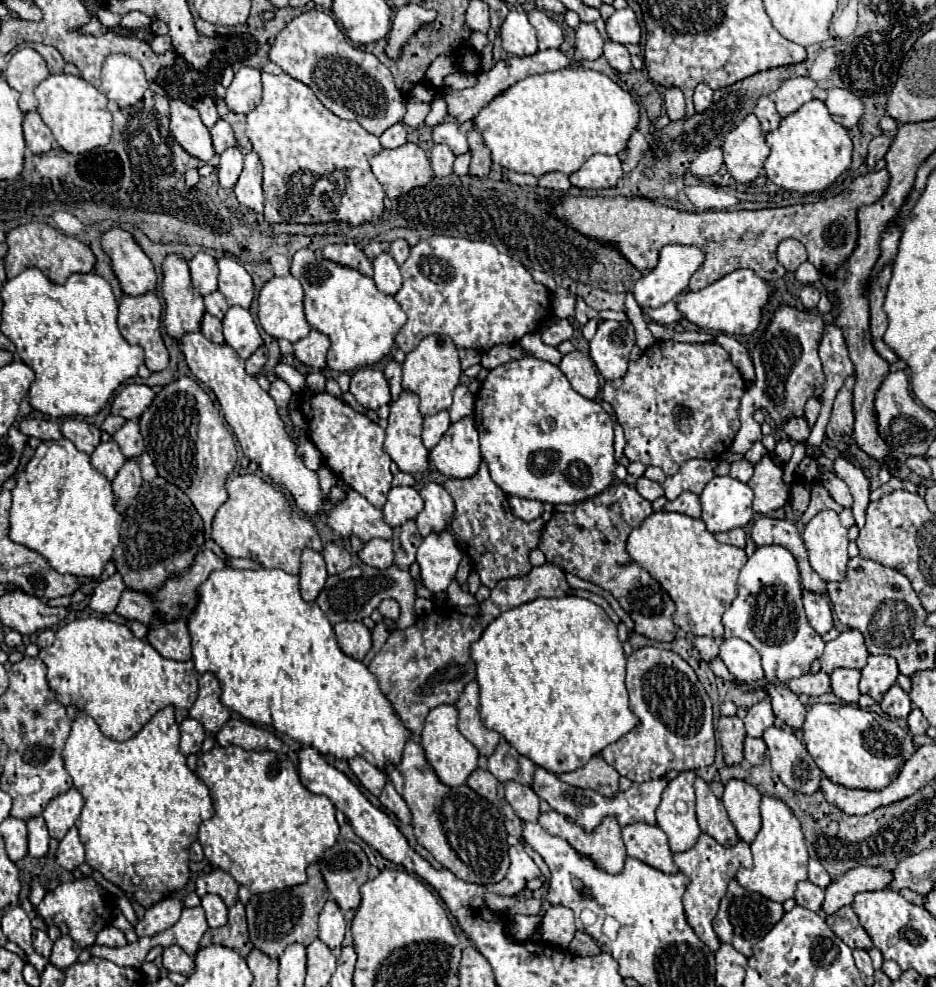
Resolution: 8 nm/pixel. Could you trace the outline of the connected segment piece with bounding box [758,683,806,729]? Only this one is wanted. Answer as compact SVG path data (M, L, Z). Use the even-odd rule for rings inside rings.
M782 683L760 685L758 689L762 689L762 691L768 693L770 701L772 701L772 711L774 711L774 715L778 719L782 719L792 729L802 729L804 717L806 717L806 707L798 701L796 693L792 693Z

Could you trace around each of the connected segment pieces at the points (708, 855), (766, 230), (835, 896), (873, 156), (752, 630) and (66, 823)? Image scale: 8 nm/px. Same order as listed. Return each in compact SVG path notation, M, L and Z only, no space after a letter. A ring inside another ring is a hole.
M702 833L698 843L692 849L688 849L684 853L674 853L674 863L690 879L690 885L686 887L686 893L682 899L686 921L694 929L694 933L716 953L722 943L716 937L716 933L712 931L712 919L716 917L720 899L726 895L728 883L736 877L736 871L740 867L752 867L750 845L744 841L738 841L734 847L722 847L710 835Z
M886 169L856 177L839 195L826 201L792 205L762 211L704 211L684 213L666 205L656 205L644 197L562 197L556 199L556 215L564 223L572 223L576 231L602 243L616 245L622 255L638 269L654 269L664 245L694 245L704 251L704 263L690 277L688 291L698 291L734 269L754 269L766 281L776 281L784 269L776 261L776 247L782 239L798 239L806 243L808 261L822 273L834 275L858 247L858 219L856 213L864 205L882 199L890 183Z
M854 867L836 877L826 887L826 901L822 905L824 913L832 915L840 907L850 905L854 901L854 895L860 891L884 891L892 883L892 879L892 871L882 867Z
M880 135L880 137L874 137L874 139L870 141L868 157L866 157L866 165L868 165L868 169L870 169L870 171L874 171L876 161L880 161L880 159L886 155L886 151L888 151L890 143L892 143L892 139L890 139L888 135Z
M766 545L758 547L754 555L746 561L746 565L740 571L738 577L738 589L736 589L736 599L728 607L728 611L722 615L722 625L724 625L724 635L722 639L728 637L740 637L748 641L762 657L762 669L768 679L776 679L782 683L788 683L790 679L802 677L804 673L810 671L810 665L822 657L824 651L824 641L822 637L810 627L804 607L802 607L802 583L800 583L800 573L796 567L794 555L780 547L780 545Z
M74 787L68 789L64 795L52 799L42 813L50 837L60 841L68 833L68 829L76 825L82 807L84 807L84 799Z

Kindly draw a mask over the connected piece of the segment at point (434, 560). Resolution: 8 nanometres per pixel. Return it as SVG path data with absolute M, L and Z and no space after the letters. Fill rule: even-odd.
M450 531L432 533L418 547L416 561L422 567L420 579L424 587L434 593L436 599L442 599L446 595L446 589L456 575L460 559L462 553Z

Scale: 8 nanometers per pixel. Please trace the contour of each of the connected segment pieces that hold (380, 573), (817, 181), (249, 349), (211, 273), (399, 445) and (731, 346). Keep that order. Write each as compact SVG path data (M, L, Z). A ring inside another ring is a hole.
M364 563L350 567L348 571L342 571L340 575L330 575L326 579L326 587L316 599L316 605L322 609L322 613L328 617L332 625L340 621L362 621L364 617L370 617L370 613L380 605L384 599L396 599L400 603L400 616L397 620L398 629L408 629L416 621L414 613L414 581L408 571L398 569L396 565L388 569L374 569Z
M818 99L808 101L796 113L782 119L780 127L766 135L770 155L764 163L766 177L782 189L814 193L828 189L848 167L852 159L852 141L848 129L834 123L826 105Z
M230 307L224 321L222 321L222 325L224 325L226 343L242 359L248 359L262 345L260 331L258 331L250 311L246 311L242 307Z
M198 253L190 263L190 275L200 295L210 295L218 289L218 263L208 253Z
M402 391L398 401L390 403L384 451L404 473L422 473L428 469L428 449L422 443L422 421L418 395Z
M724 333L716 335L714 341L716 341L716 345L724 347L730 353L732 363L740 369L740 373L744 375L744 379L746 381L752 381L754 379L754 365L752 365L752 359L750 359L749 353L744 345L740 345L732 335L724 335Z

